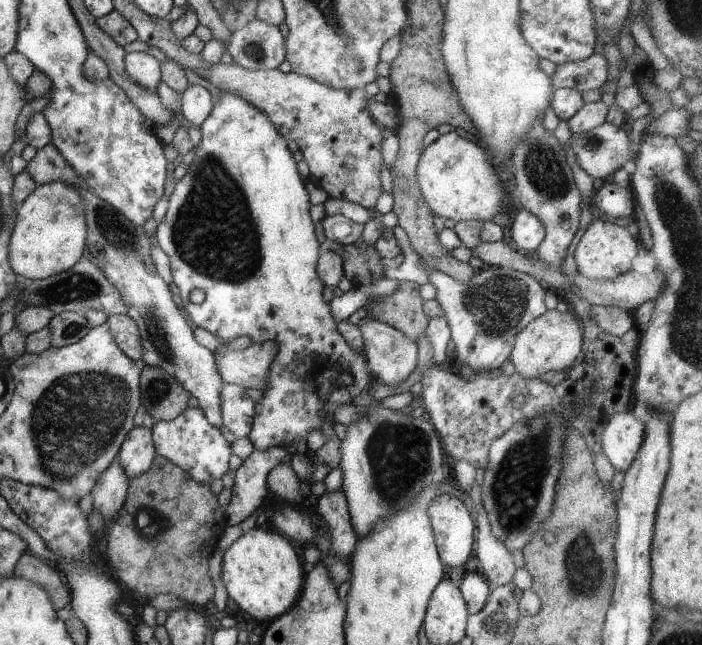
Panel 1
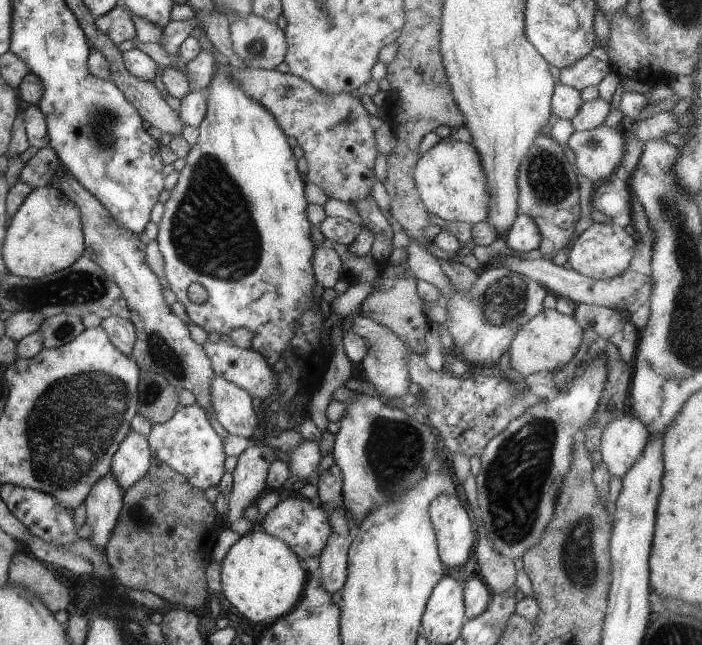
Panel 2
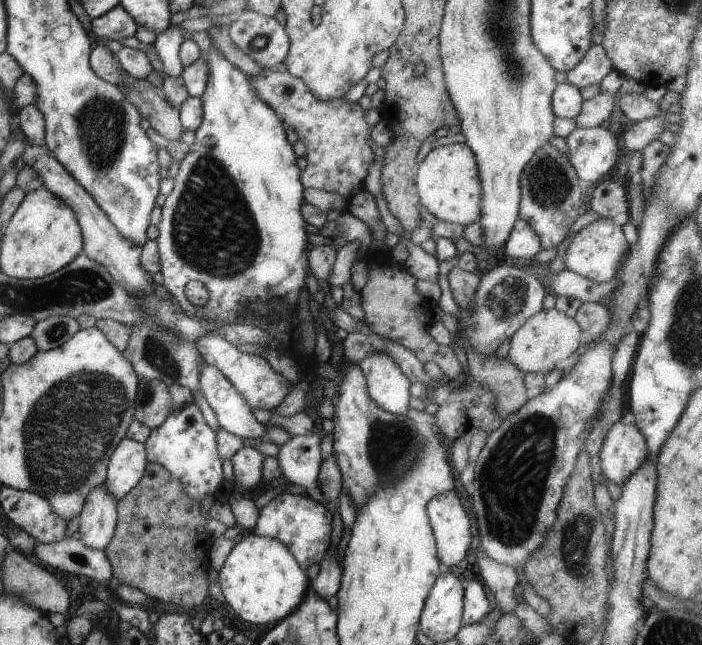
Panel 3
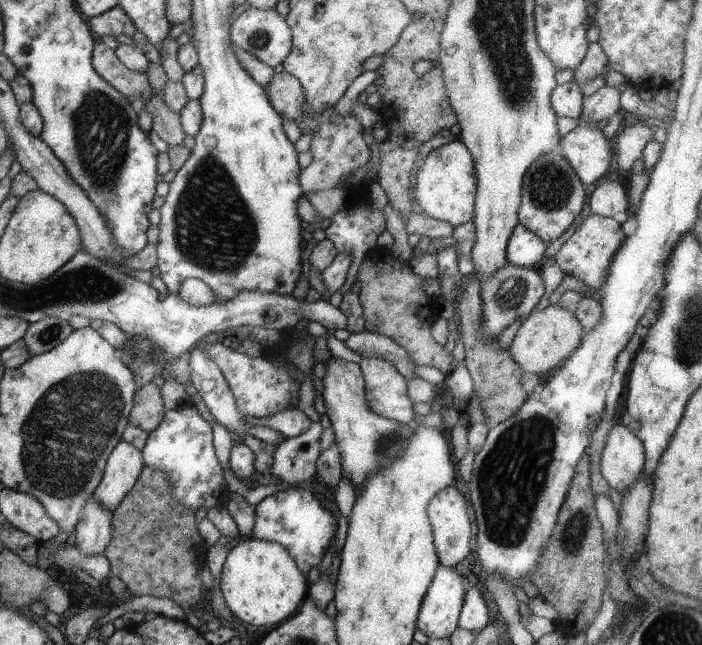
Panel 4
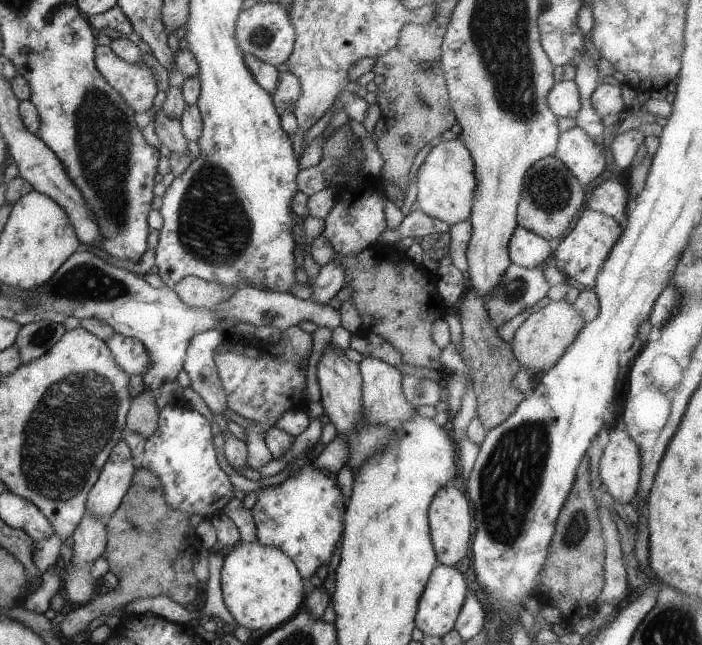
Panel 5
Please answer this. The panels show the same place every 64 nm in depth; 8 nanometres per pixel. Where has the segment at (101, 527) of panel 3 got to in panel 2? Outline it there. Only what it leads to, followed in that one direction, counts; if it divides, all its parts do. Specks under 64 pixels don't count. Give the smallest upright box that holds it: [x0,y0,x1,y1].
[83,472,123,548]

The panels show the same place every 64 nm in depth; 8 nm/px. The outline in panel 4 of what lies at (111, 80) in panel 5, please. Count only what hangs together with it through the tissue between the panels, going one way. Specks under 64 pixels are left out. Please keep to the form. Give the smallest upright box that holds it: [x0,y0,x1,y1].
[92,40,156,109]

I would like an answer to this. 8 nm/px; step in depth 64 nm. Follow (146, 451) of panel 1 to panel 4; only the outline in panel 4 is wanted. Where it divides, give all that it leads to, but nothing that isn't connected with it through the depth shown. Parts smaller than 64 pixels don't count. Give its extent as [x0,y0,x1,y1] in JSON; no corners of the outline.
[90,440,142,512]

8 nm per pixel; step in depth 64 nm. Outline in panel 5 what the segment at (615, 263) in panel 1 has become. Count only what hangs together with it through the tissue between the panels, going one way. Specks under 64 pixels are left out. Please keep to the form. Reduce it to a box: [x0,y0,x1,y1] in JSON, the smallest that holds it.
[553,208,621,289]

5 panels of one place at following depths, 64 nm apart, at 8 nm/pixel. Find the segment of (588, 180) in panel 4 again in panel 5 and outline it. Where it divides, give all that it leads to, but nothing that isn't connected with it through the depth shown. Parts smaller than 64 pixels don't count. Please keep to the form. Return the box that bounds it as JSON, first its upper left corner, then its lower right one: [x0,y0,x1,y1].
[551,127,604,188]

